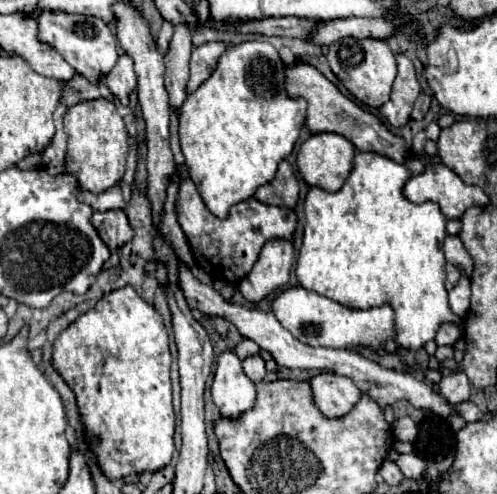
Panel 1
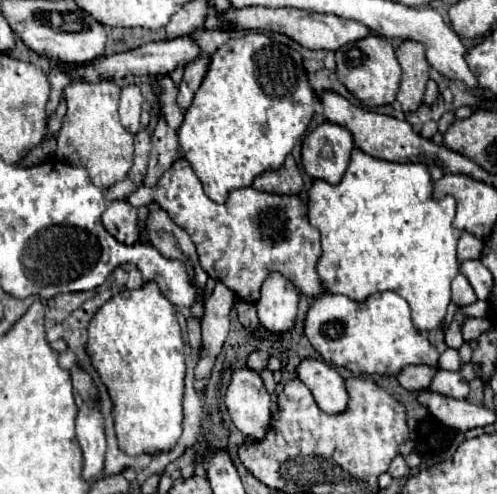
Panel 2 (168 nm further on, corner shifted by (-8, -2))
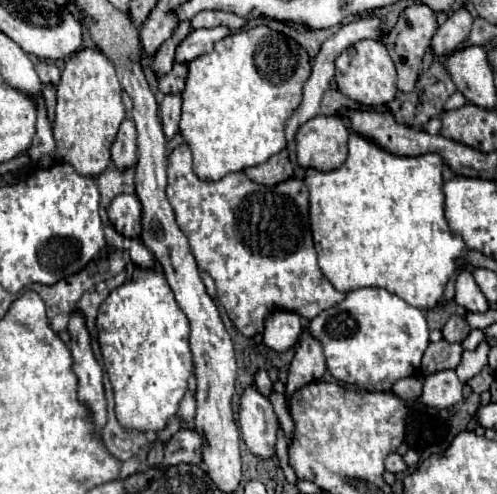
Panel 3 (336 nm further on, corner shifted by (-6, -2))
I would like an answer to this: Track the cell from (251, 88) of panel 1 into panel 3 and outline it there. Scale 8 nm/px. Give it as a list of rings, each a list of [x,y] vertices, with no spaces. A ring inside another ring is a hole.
[[[268,25],[238,31],[214,45],[214,51],[188,63],[186,89],[182,91],[180,133],[194,155],[194,173],[204,181],[218,181],[226,173],[260,165],[286,147],[284,123],[302,101],[302,85],[310,77],[310,57],[294,39],[272,31]]]

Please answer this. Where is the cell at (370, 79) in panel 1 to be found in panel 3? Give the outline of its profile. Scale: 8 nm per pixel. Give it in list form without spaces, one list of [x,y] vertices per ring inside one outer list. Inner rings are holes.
[[[362,39],[338,55],[336,83],[338,83],[338,91],[342,95],[346,95],[348,99],[354,99],[362,105],[368,105],[368,107],[376,107],[376,105],[392,101],[398,91],[394,63],[392,63],[384,43],[374,41],[374,39]]]

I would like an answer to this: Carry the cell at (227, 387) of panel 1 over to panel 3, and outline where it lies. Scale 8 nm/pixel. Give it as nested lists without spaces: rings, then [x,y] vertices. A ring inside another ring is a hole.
[[[248,387],[240,403],[240,431],[246,447],[260,459],[272,459],[276,453],[278,417],[268,397]]]

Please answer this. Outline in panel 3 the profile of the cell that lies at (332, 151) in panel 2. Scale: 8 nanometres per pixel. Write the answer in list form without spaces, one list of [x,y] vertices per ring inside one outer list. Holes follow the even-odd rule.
[[[316,115],[314,119],[306,121],[298,133],[296,133],[296,153],[298,153],[298,163],[308,169],[314,167],[318,171],[332,171],[338,169],[348,155],[348,129],[342,123],[342,117],[332,115]]]

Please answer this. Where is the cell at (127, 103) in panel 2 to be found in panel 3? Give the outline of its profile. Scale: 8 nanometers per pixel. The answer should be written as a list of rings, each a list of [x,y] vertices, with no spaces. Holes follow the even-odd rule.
[[[124,119],[120,125],[120,131],[112,143],[112,163],[122,171],[122,167],[134,167],[136,165],[136,127],[130,119]]]

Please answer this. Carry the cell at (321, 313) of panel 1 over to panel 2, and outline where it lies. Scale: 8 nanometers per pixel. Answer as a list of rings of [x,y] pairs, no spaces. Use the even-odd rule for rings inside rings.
[[[394,291],[374,293],[368,297],[368,303],[356,303],[344,295],[322,293],[310,303],[304,319],[304,335],[326,363],[344,367],[356,375],[378,373],[396,377],[402,367],[418,363],[438,367],[438,351],[412,327],[408,303]]]

